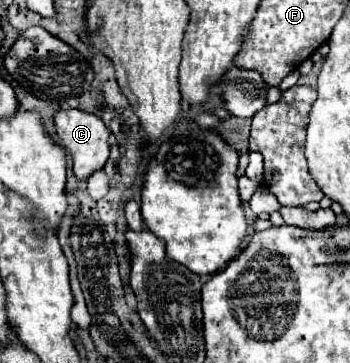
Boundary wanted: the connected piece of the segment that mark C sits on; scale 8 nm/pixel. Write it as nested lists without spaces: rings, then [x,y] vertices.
[[[69,108],[69,110],[59,110],[55,114],[55,128],[57,128],[57,136],[61,140],[61,146],[67,154],[71,154],[73,158],[73,174],[77,176],[77,180],[87,180],[91,174],[103,170],[107,158],[109,158],[109,128],[103,124],[101,118]]]

